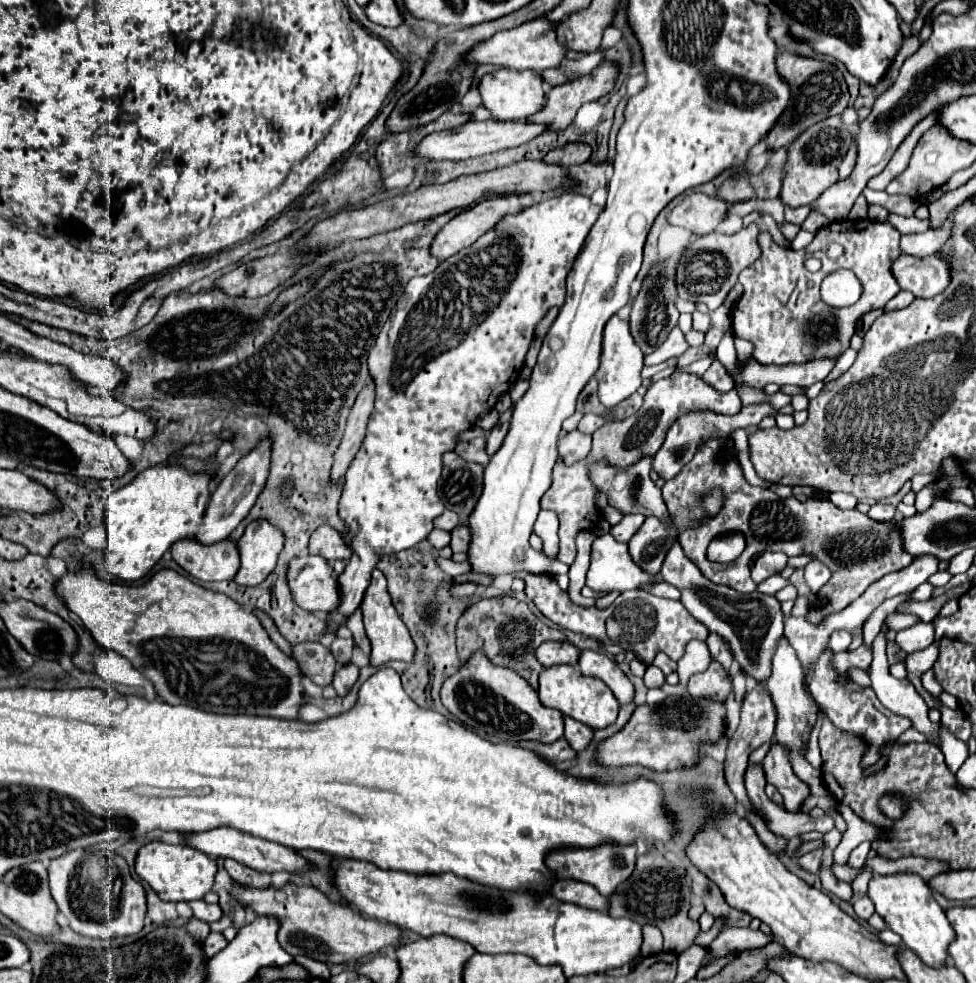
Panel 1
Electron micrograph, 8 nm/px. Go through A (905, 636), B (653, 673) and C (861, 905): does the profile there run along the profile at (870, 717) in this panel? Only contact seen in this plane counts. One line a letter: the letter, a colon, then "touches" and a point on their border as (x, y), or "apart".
A: apart
B: apart
C: apart

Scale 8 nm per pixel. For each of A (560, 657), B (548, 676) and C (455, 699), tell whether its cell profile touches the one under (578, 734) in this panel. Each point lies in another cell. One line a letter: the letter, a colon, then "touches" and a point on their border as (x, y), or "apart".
A: apart
B: touches (579, 721)
C: touches (563, 725)

